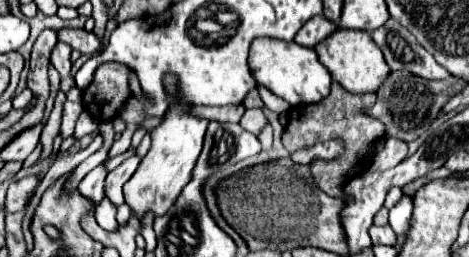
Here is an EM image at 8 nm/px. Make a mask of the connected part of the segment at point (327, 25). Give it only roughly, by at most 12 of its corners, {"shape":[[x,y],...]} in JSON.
{"shape":[[314,16],[300,28],[294,42],[314,48],[336,32],[336,24]]}

